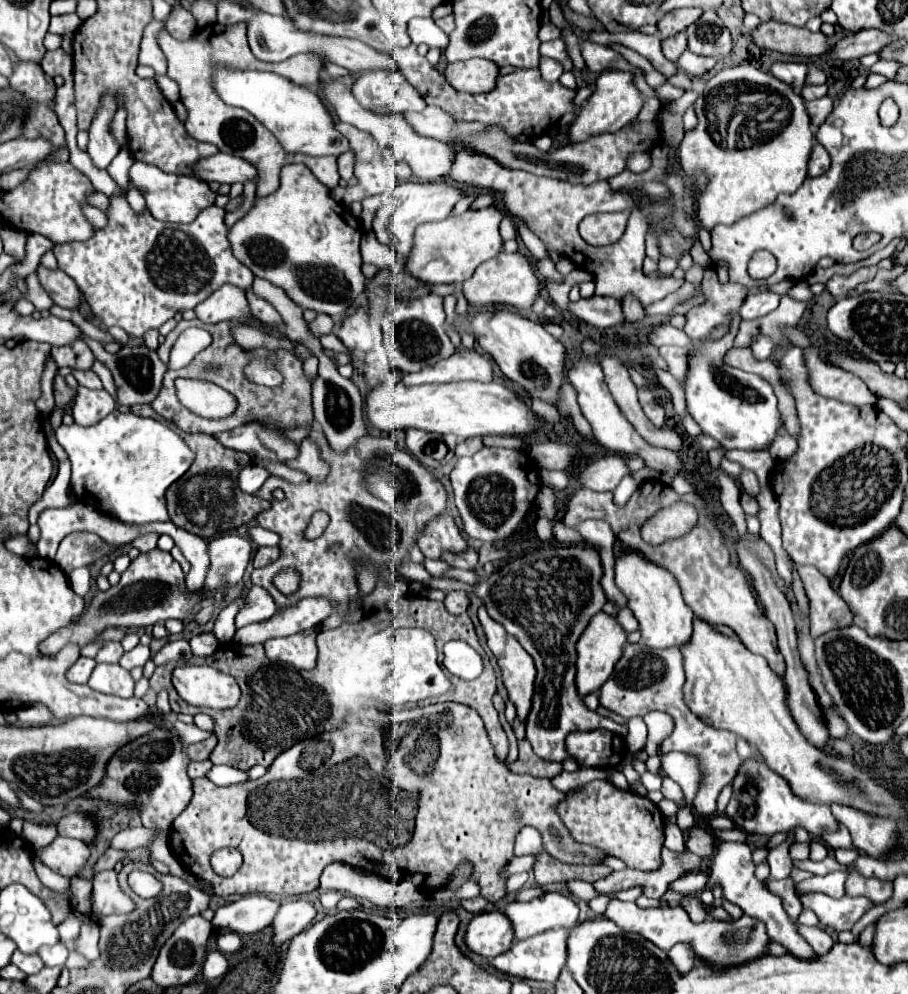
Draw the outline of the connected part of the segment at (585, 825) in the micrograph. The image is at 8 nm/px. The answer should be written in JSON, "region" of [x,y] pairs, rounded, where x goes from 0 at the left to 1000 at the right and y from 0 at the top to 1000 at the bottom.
{"region":[[[652,786],[615,808],[615,818],[634,846],[652,848],[698,874],[720,876],[729,870],[727,854],[731,848],[731,822],[716,804],[678,794],[672,786]]]}

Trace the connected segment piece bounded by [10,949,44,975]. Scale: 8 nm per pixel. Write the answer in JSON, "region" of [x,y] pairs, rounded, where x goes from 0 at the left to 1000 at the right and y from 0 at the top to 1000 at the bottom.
{"region":[[[20,955],[15,957],[11,969],[15,969],[29,981],[37,981],[37,979],[42,979],[48,973],[48,969],[46,969],[46,965],[42,961],[24,961],[24,957],[20,957]]]}

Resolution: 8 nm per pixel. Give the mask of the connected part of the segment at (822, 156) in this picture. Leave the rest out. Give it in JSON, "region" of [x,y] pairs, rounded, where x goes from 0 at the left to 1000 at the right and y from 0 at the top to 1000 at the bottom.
{"region":[[[896,142],[892,162],[890,162],[890,176],[901,178],[901,176],[910,174],[912,170],[914,170],[914,156],[907,152],[907,148],[901,142]]]}

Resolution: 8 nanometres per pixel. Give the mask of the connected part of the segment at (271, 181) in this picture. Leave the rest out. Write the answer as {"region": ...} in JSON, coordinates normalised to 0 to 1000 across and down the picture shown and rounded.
{"region":[[[258,23],[251,25],[251,29],[247,25],[229,25],[225,29],[218,31],[216,39],[207,39],[207,41],[194,41],[192,37],[187,37],[185,31],[181,31],[176,35],[176,47],[185,59],[185,77],[189,81],[196,84],[198,88],[198,100],[207,110],[207,120],[205,120],[205,132],[216,140],[216,142],[225,142],[225,144],[233,144],[238,146],[242,152],[260,156],[271,160],[273,164],[280,164],[280,168],[284,168],[284,190],[282,194],[286,198],[293,198],[297,194],[302,194],[306,190],[306,182],[308,182],[308,170],[317,164],[335,164],[337,168],[341,168],[341,172],[348,176],[348,180],[352,184],[357,184],[361,190],[368,190],[374,182],[372,170],[370,170],[370,158],[344,158],[344,156],[322,156],[315,154],[308,144],[304,142],[304,138],[295,138],[293,128],[282,122],[271,110],[264,108],[253,108],[249,104],[244,104],[244,100],[240,100],[236,88],[231,88],[231,71],[236,71],[236,63],[238,57],[249,57],[249,65],[258,67],[258,69],[284,69],[284,71],[302,71],[315,79],[319,79],[322,84],[328,84],[333,88],[339,86],[350,86],[352,84],[352,73],[357,69],[359,59],[355,59],[355,55],[346,55],[346,53],[333,53],[333,55],[324,55],[317,61],[311,63],[291,63],[284,61],[271,41],[271,23]]]}

